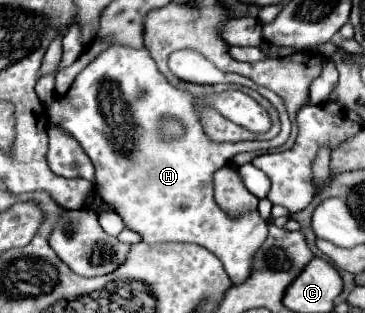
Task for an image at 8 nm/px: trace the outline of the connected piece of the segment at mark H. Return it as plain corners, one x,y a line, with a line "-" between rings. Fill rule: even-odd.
111,44
91,64
87,64
87,68
77,74
69,92
61,100
55,100
47,112
51,124
57,124
63,130
71,132
71,136
85,148
95,166
95,188
99,196
115,208
127,228
139,232
143,236
143,242
147,244
193,242
209,248
209,252
213,252
223,262
223,268
229,274
231,282
241,284
251,272
251,256
255,254
255,248
259,248
259,244
263,244
263,240
267,238
269,224
259,216
259,212
247,212
233,218
215,202
213,172
231,162
231,158
237,154
237,146
229,142
213,142
207,136
199,114
199,108
207,106
251,132
267,132
271,126
267,110
261,108
251,96
239,90
225,90
199,98
187,90
175,88
159,72
147,48
129,48
121,44
-
117,114
123,116
123,124
119,128
-
161,116
177,116
183,120
187,132
179,142
157,142
157,124

